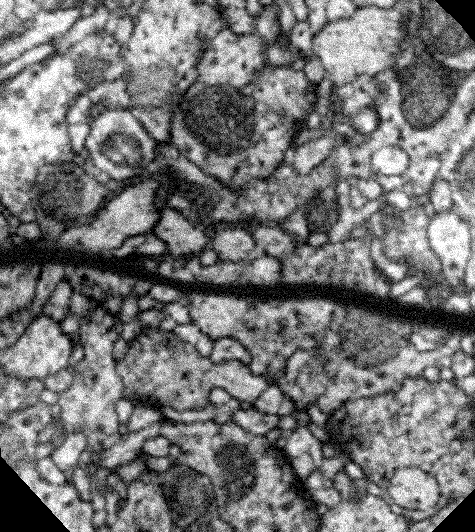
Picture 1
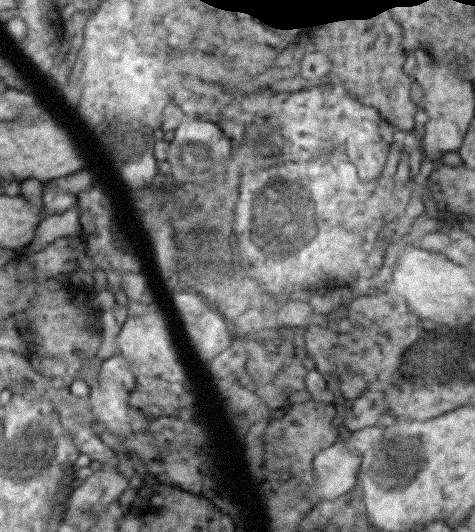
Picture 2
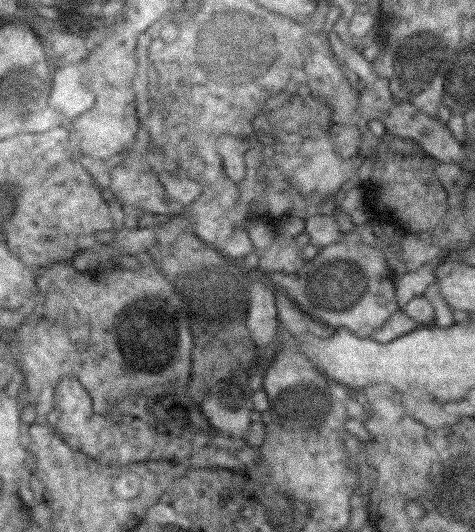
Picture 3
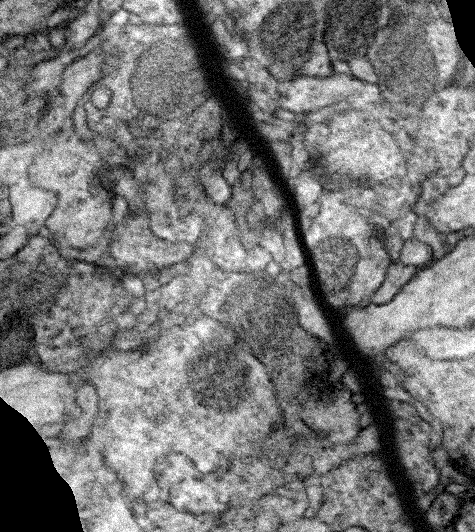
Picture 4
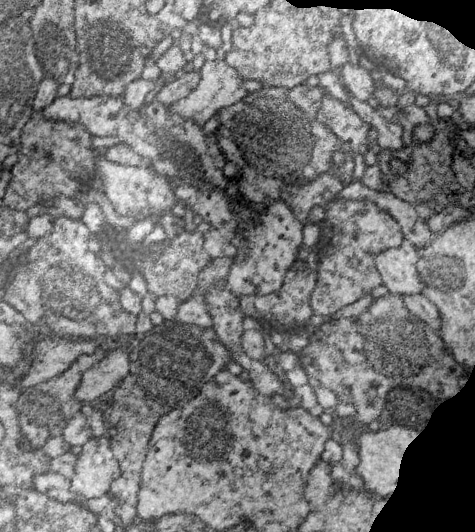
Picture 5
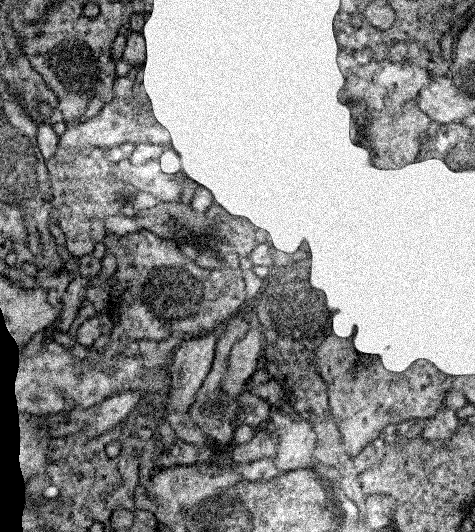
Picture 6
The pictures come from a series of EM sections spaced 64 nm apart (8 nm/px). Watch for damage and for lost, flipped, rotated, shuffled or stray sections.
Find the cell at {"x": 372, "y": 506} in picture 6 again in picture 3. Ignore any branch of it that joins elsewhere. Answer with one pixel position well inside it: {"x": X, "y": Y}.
{"x": 164, "y": 514}

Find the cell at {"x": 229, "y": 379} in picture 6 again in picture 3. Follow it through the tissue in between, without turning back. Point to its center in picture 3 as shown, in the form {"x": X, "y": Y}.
{"x": 262, "y": 308}

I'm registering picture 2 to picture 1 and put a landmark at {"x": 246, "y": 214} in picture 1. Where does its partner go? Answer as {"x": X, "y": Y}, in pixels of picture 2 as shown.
{"x": 223, "y": 300}

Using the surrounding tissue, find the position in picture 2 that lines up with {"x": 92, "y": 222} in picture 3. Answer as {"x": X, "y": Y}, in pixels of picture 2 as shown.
{"x": 326, "y": 335}

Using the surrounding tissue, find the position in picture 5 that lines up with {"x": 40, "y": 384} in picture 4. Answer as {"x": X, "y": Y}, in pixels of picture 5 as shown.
{"x": 376, "y": 442}

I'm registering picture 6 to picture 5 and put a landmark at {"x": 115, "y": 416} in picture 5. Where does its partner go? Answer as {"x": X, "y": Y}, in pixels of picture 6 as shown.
{"x": 279, "y": 376}

